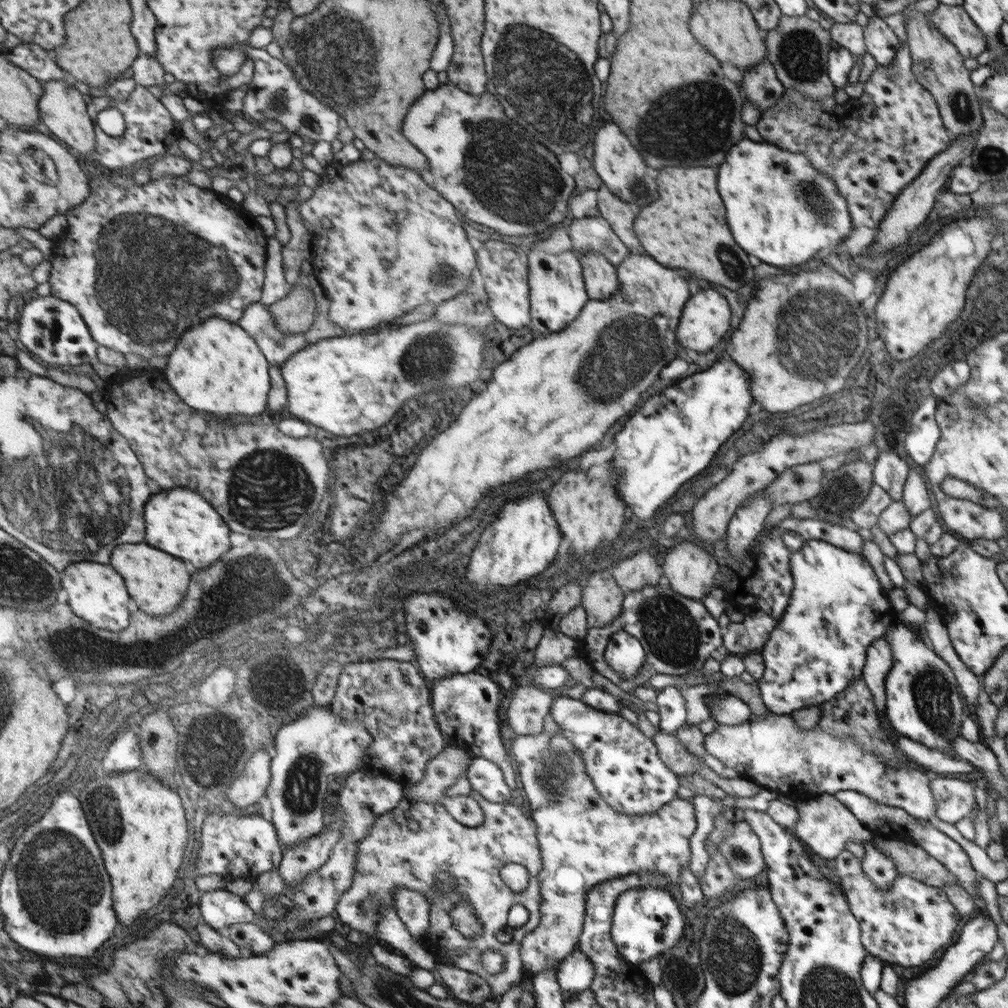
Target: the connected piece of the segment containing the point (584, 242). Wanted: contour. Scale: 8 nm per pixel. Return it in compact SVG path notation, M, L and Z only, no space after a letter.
M573 218L568 227L571 248L579 252L580 256L595 251L610 260L615 267L625 258L625 246L621 244L622 241L617 240L617 235L604 218Z

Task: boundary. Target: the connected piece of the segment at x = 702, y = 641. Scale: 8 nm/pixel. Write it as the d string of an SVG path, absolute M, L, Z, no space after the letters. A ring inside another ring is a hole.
M663 580L655 586L641 586L639 590L624 594L621 614L603 628L589 627L580 641L579 658L590 665L593 672L603 675L623 692L632 692L635 688L643 686L656 674L676 677L698 670L702 668L707 657L714 657L720 663L729 653L724 646L721 646L719 626L709 616L705 605L674 592ZM619 631L636 638L645 653L643 664L632 677L628 678L629 680L621 680L622 678L604 659L604 650L609 637Z

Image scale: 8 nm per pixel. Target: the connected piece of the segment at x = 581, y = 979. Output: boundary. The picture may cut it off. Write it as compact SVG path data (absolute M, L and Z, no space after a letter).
M575 947L574 951L562 958L556 966L555 976L563 1000L589 988L593 975L594 966L591 961L579 947Z

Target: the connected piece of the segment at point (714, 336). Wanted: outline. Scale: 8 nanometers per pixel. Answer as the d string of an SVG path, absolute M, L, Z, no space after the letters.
M697 292L691 296L687 312L683 312L683 324L679 324L679 344L683 344L687 352L707 352L727 332L730 312L727 300L719 292Z

